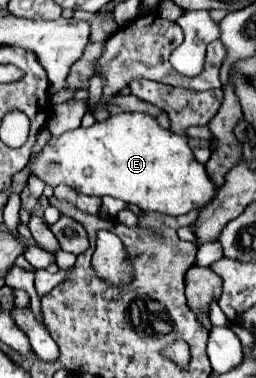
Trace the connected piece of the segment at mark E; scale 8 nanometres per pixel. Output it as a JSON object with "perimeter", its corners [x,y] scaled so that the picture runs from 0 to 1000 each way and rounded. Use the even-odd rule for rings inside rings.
{"perimeter":[[[469,299],[438,304],[414,320],[367,325],[328,341],[305,336],[289,347],[258,347],[242,362],[203,362],[172,399],[117,431],[125,458],[164,468],[188,489],[219,495],[234,484],[273,489],[328,516],[367,521],[453,521],[492,537],[539,542],[555,558],[609,558],[641,569],[719,569],[750,553],[789,553],[844,516],[844,489],[805,458],[805,442],[766,426],[750,394],[734,389],[727,357],[688,357],[617,331],[617,320],[563,299]]]}

